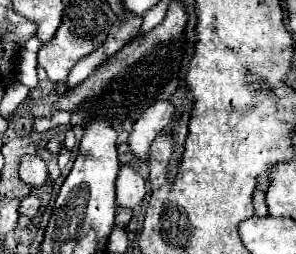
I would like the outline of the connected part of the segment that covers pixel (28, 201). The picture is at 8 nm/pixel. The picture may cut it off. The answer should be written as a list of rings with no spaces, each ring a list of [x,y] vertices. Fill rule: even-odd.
[[[30,194],[30,196],[22,198],[20,212],[24,214],[24,210],[36,210],[36,216],[38,216],[38,212],[40,212],[40,204],[42,204],[42,200],[40,200],[36,194]]]

